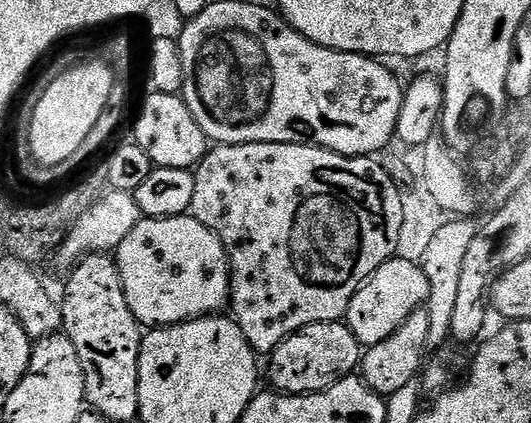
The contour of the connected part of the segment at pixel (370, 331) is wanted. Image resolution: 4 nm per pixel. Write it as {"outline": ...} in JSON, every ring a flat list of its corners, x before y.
{"outline":[[393,257,372,274,367,283,363,283,354,293,348,306,346,322,354,337,365,348,378,345,378,341,386,341,394,329,398,329,413,313,421,310,428,302,430,281,426,281,426,273,419,262]]}

